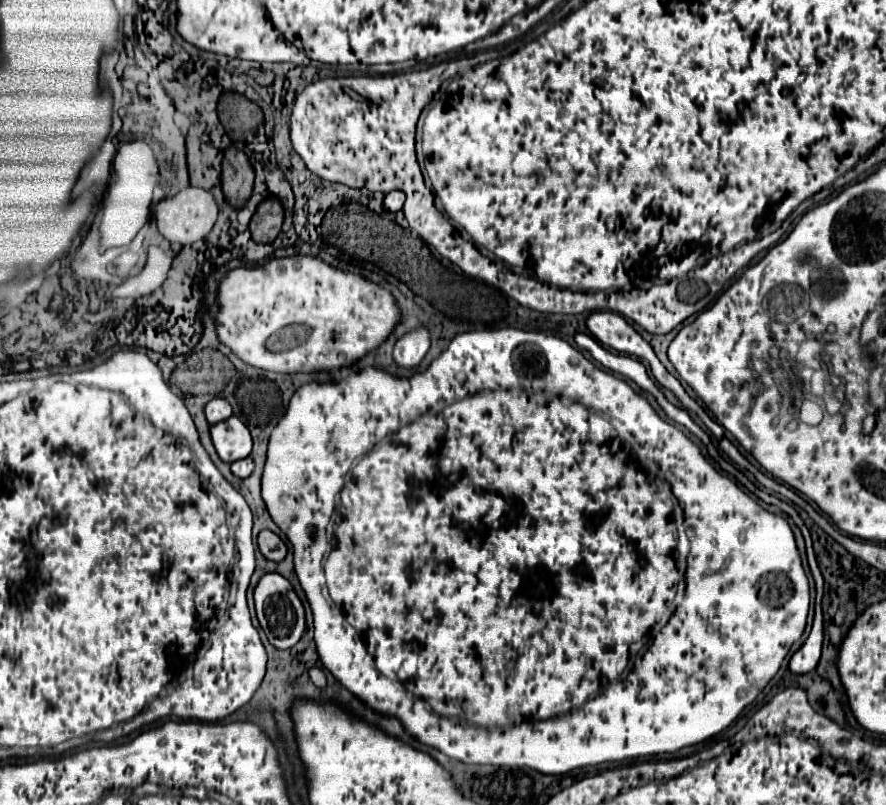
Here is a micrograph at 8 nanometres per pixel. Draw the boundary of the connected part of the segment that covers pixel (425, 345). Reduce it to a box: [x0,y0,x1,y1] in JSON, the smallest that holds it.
[395,327,431,367]

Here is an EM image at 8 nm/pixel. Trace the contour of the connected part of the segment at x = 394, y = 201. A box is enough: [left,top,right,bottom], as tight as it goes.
[385,191,405,213]

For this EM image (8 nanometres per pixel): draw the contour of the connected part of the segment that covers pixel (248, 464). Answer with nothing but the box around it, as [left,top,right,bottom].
[231,457,253,477]

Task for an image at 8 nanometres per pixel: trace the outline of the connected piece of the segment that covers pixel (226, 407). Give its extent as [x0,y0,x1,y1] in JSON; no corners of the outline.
[205,399,233,425]

